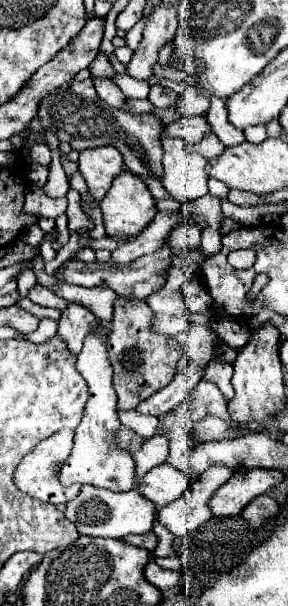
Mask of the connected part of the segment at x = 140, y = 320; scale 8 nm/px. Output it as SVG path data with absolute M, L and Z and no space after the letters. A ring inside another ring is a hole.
M117 296L107 350L113 366L113 388L119 398L119 410L133 410L141 400L167 386L181 358L181 344L177 338L153 330L153 310L149 304L145 300L125 300L125 296Z

